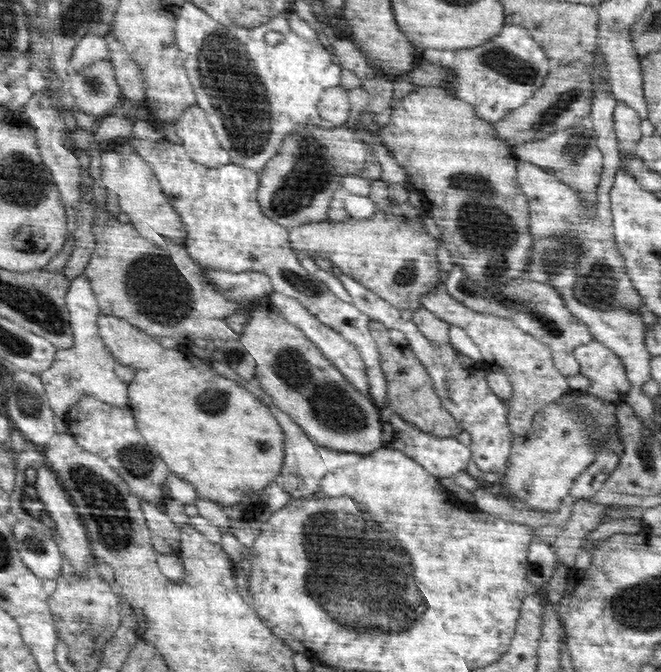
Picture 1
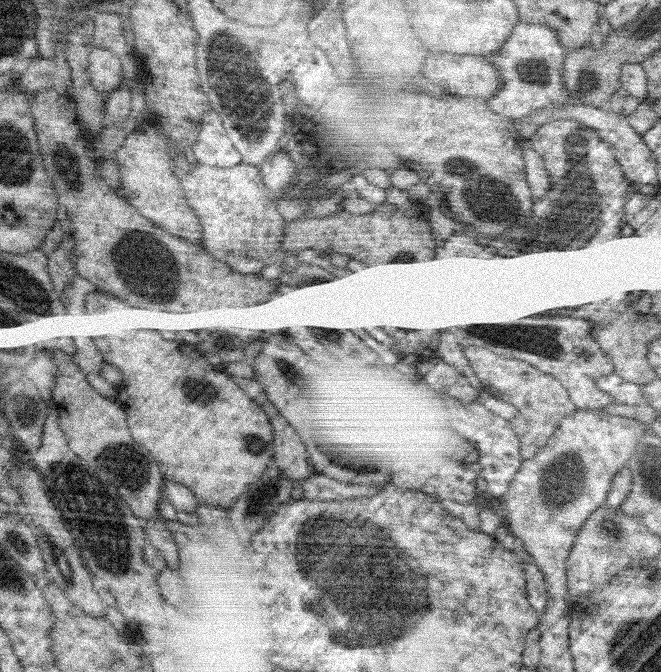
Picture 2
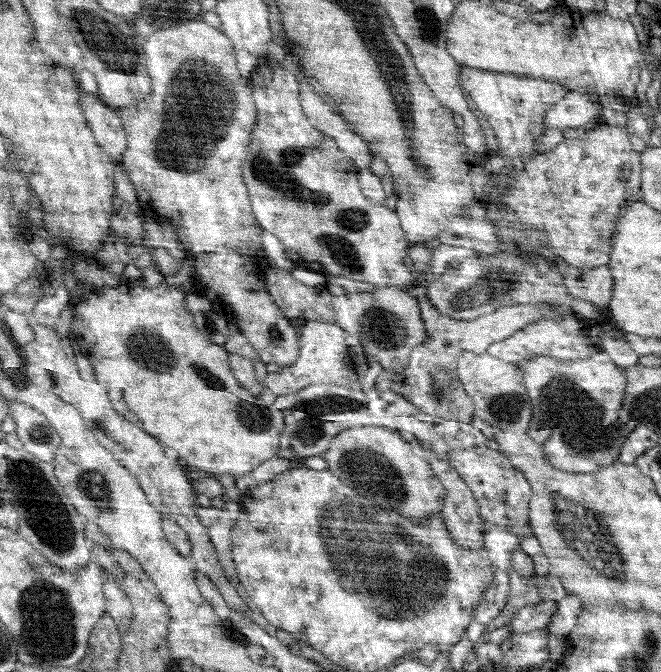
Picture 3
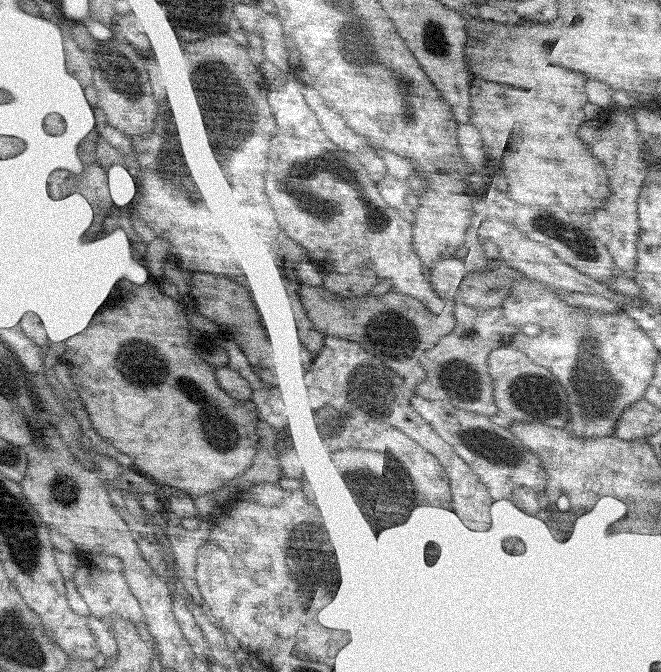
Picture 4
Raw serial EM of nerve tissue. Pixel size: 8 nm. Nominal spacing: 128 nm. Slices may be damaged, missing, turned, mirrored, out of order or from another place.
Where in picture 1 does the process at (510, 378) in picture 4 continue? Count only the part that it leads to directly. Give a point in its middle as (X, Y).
(537, 383)

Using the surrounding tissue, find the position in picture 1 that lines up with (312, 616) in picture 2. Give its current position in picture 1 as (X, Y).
(318, 604)

